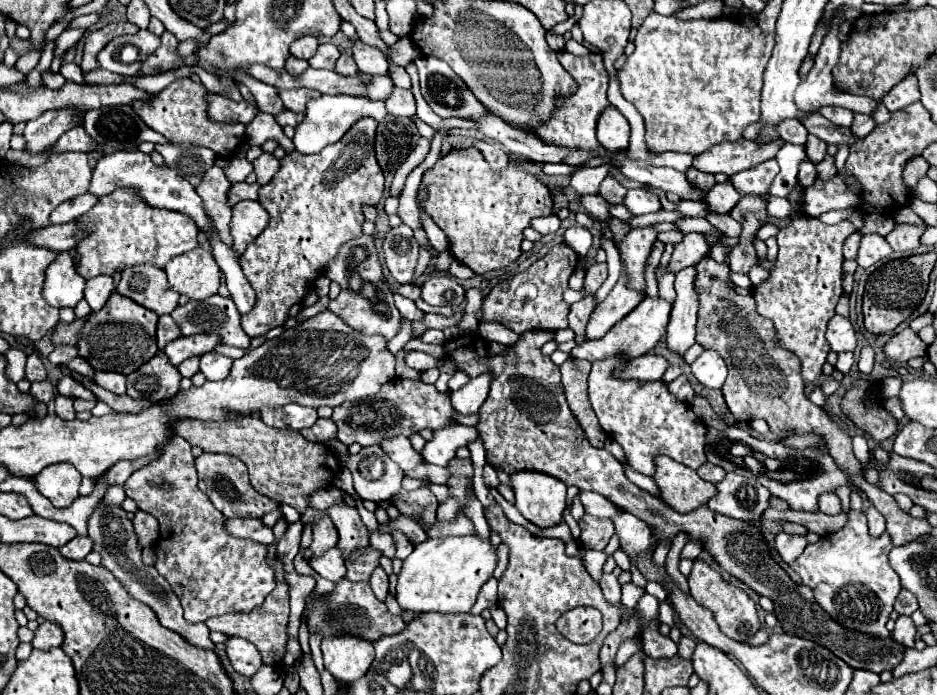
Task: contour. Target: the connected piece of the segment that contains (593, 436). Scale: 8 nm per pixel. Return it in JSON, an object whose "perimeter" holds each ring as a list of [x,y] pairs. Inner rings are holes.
{"perimeter":[[[571,356],[561,366],[565,396],[567,396],[567,404],[569,404],[571,412],[575,414],[581,428],[585,430],[587,440],[595,448],[603,448],[603,444],[607,442],[607,432],[603,432],[603,428],[599,426],[599,420],[597,420],[595,410],[591,408],[589,396],[587,396],[587,376],[589,376],[589,372],[591,372],[591,362],[575,360]]]}

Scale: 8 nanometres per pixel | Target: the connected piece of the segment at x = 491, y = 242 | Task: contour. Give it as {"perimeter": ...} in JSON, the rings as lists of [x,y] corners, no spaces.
{"perimeter":[[[473,146],[453,148],[445,158],[437,160],[435,166],[423,174],[423,182],[429,190],[429,198],[425,202],[427,214],[445,232],[453,258],[469,266],[475,274],[501,270],[515,262],[521,256],[523,230],[531,224],[531,220],[549,216],[553,212],[553,198],[549,194],[549,188],[539,178],[519,166],[505,168],[503,172],[491,172],[483,154]]]}

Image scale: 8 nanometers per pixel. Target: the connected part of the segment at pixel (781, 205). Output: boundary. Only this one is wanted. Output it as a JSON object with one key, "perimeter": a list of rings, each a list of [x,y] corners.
{"perimeter":[[[771,198],[767,204],[767,212],[773,218],[789,218],[791,216],[791,202],[787,198]]]}

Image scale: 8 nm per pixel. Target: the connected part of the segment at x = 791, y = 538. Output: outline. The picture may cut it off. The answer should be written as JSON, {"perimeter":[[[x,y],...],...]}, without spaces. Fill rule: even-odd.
{"perimeter":[[[779,532],[777,540],[775,540],[775,548],[779,552],[779,556],[783,558],[783,562],[793,562],[799,552],[803,552],[807,546],[807,538],[799,536],[799,534],[787,534],[787,532]]]}

